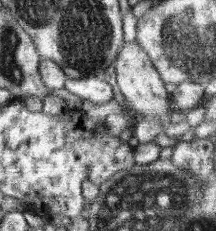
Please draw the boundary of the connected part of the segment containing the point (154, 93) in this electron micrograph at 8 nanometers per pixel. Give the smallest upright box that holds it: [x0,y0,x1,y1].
[115,41,172,128]

